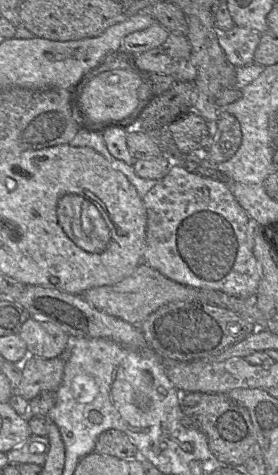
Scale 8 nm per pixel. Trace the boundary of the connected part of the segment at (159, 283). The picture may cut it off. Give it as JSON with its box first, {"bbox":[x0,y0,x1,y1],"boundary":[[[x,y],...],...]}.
{"bbox":[81,263,222,326],"boundary":[[[145,263],[139,264],[134,272],[120,282],[94,287],[81,296],[94,308],[108,315],[117,317],[134,326],[139,326],[153,311],[161,305],[173,301],[201,301],[208,304],[222,303],[218,290],[193,288],[172,281]]]}

